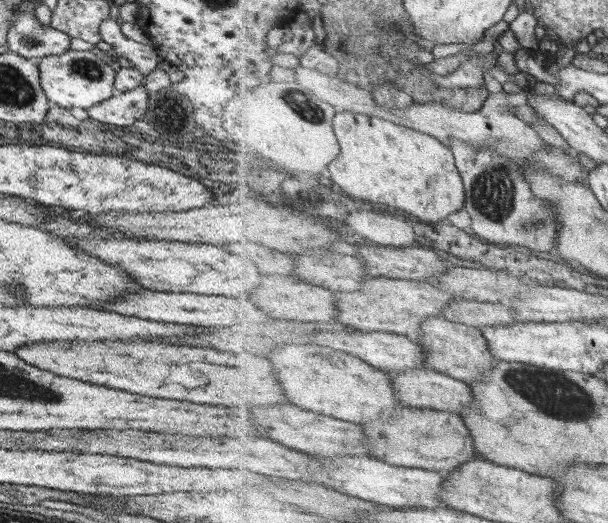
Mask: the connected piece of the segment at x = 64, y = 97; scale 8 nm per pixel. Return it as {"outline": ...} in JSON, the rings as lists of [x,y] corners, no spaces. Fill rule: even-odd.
{"outline":[[[70,47],[58,56],[46,56],[36,61],[36,66],[40,87],[53,105],[66,109],[74,106],[85,109],[109,99],[114,94],[115,65],[111,65],[108,59],[95,56],[89,50],[71,50]]]}

